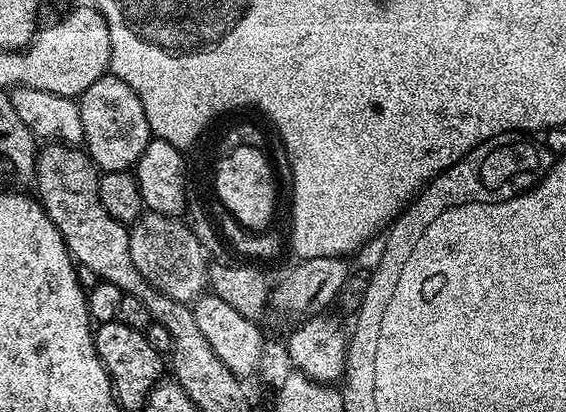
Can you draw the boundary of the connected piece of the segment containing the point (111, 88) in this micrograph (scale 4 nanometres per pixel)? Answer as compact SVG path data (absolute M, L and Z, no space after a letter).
M113 74L101 76L78 98L84 130L84 151L95 169L125 172L133 169L152 139L139 96Z

